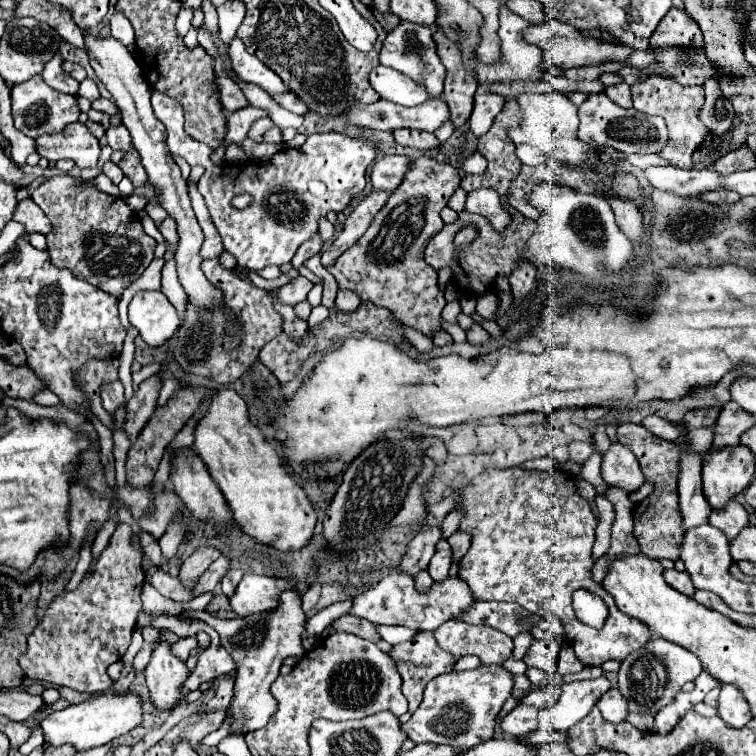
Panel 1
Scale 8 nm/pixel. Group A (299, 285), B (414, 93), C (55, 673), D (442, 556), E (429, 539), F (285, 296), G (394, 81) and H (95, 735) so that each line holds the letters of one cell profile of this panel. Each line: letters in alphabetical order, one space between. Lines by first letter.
A F
B G
C
D
E
H

